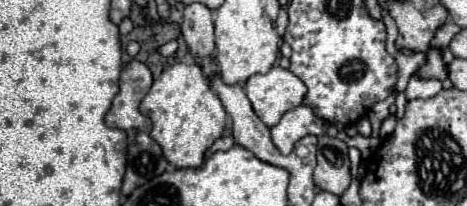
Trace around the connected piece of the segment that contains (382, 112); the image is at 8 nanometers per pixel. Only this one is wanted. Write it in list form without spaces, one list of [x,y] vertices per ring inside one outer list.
[[[390,95],[388,99],[384,99],[384,101],[380,101],[378,105],[374,105],[372,109],[370,109],[370,113],[368,113],[368,119],[372,121],[372,136],[378,137],[380,129],[380,123],[382,123],[382,119],[386,119],[388,115],[390,115],[390,111],[388,111],[388,107],[394,103],[394,99],[396,99],[396,95]]]

